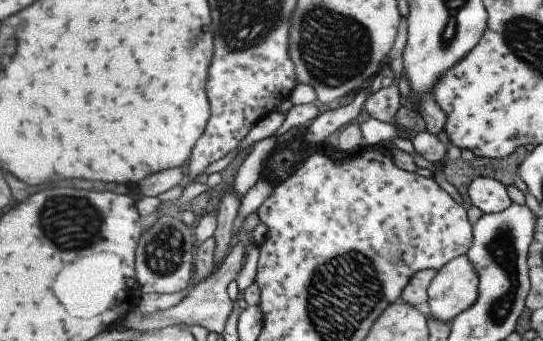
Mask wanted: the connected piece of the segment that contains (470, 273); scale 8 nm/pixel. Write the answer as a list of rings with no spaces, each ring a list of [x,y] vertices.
[[[466,254],[438,270],[430,285],[430,316],[451,322],[479,297],[479,274]]]

